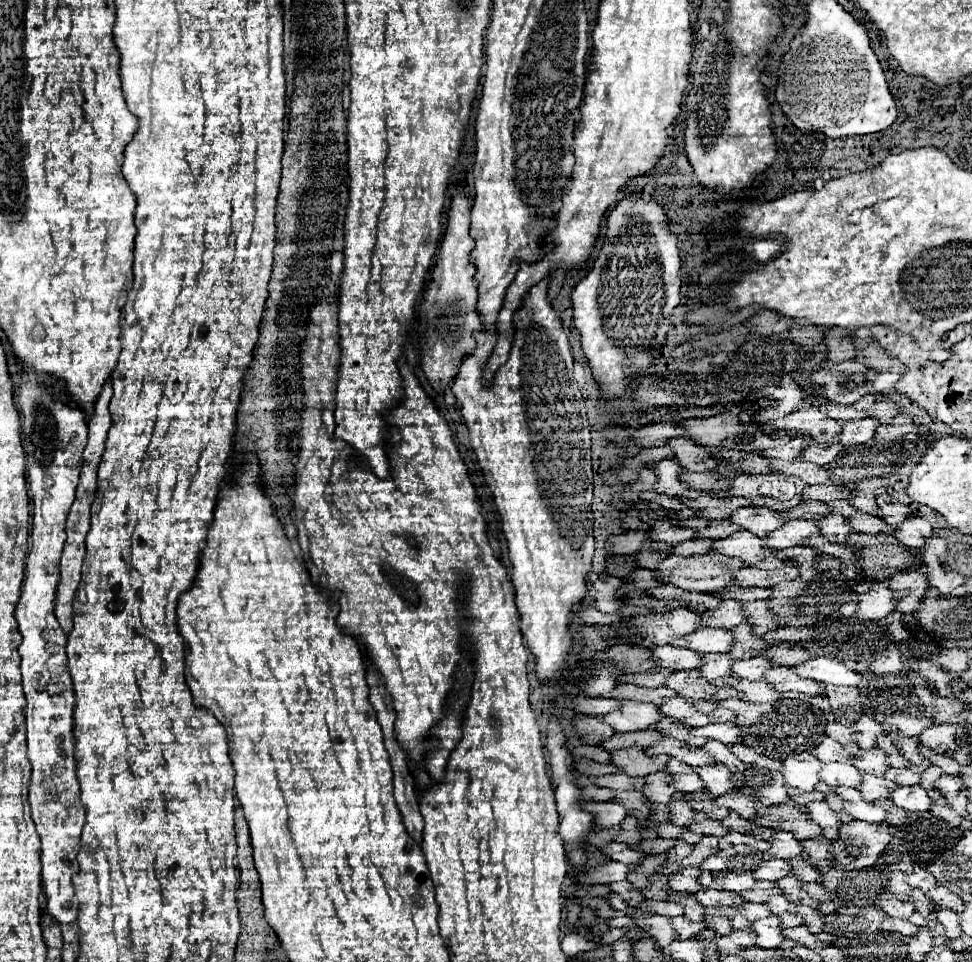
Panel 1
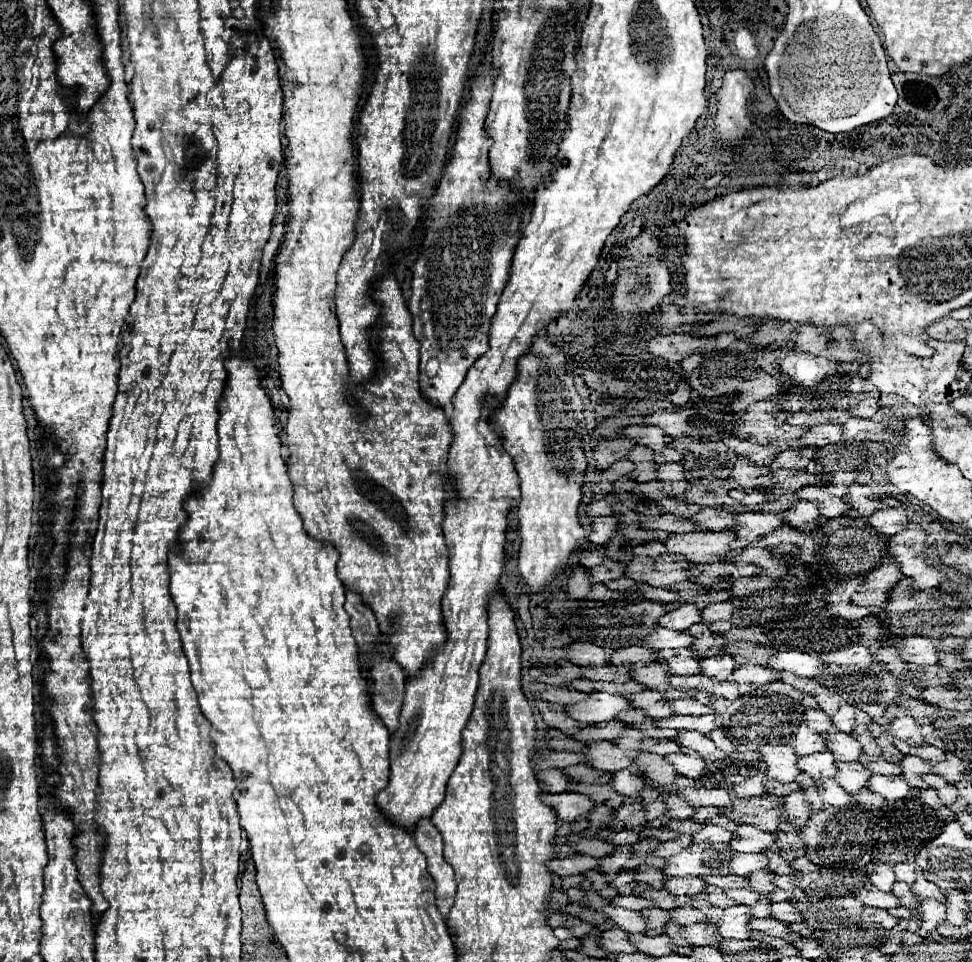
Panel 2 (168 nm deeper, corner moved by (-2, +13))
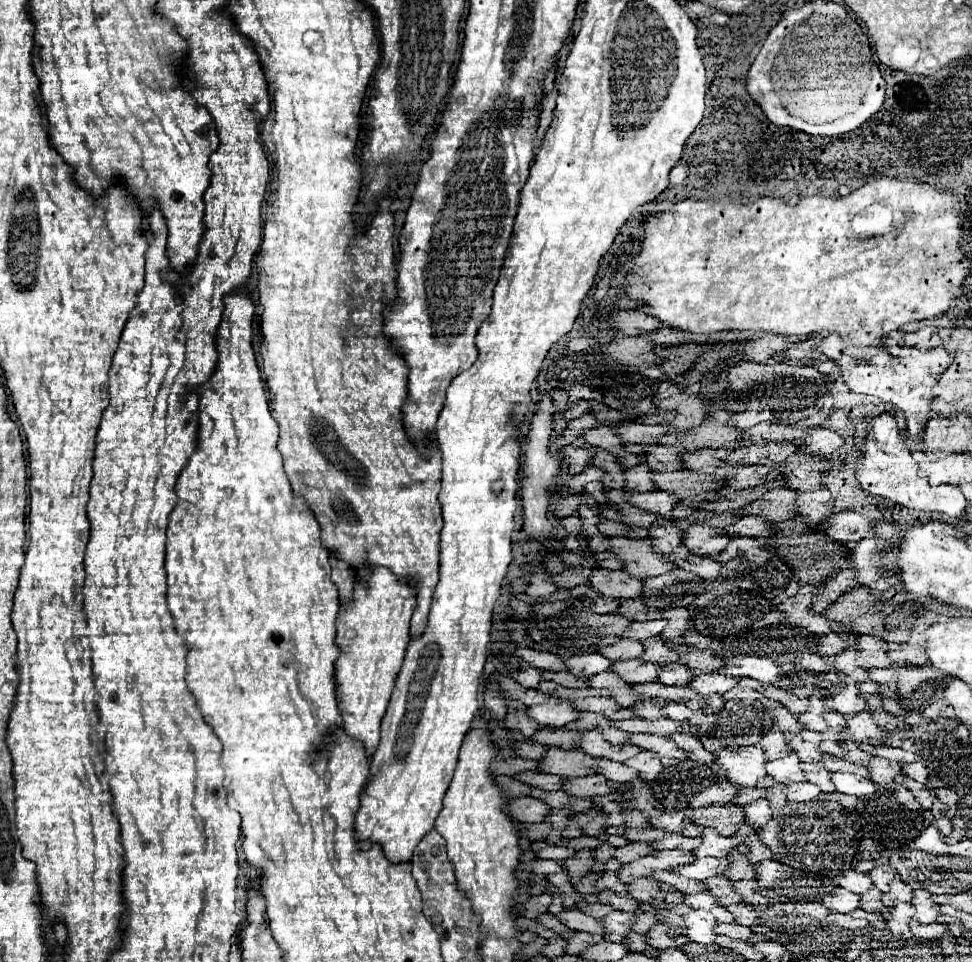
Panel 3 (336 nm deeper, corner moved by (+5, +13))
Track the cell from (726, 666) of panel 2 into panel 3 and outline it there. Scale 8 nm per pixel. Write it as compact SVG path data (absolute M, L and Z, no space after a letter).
M676 662L676 664L668 664L668 666L664 666L664 668L660 670L658 682L662 682L662 684L682 684L682 686L686 686L686 684L692 682L692 678L694 678L692 670L686 668L684 664Z

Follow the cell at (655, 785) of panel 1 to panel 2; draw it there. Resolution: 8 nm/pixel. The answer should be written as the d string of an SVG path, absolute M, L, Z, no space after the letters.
M629 766L611 776L611 786L615 792L621 792L623 796L635 796L645 786L645 780L641 776L635 776L635 768Z

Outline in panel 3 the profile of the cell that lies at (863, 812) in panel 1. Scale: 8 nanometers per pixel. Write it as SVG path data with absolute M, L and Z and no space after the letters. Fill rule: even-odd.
M802 782L802 784L792 784L786 786L786 794L792 802L808 802L808 800L818 800L822 796L822 790L816 784ZM800 788L800 790L798 790Z

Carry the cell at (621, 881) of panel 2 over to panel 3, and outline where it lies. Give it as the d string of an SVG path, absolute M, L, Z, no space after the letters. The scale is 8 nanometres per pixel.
M592 872L592 874L584 876L584 878L580 878L580 880L576 882L576 890L582 892L582 894L598 894L598 890L596 890L596 880L598 880L600 876L602 876L602 872Z

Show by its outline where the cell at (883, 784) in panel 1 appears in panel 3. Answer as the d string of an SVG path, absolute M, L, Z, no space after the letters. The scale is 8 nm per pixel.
M804 764L804 770L806 770L808 780L810 780L812 784L818 784L818 786L822 788L822 792L832 792L832 790L836 790L836 786L834 786L832 780L830 780L830 776L832 776L830 770L822 768L820 764Z

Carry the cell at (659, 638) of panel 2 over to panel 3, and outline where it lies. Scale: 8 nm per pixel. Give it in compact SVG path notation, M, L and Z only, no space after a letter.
M622 638L618 640L618 648L614 646L606 646L600 650L600 654L604 654L610 660L630 660L640 658L644 654L644 644L642 640L634 640L634 638Z

